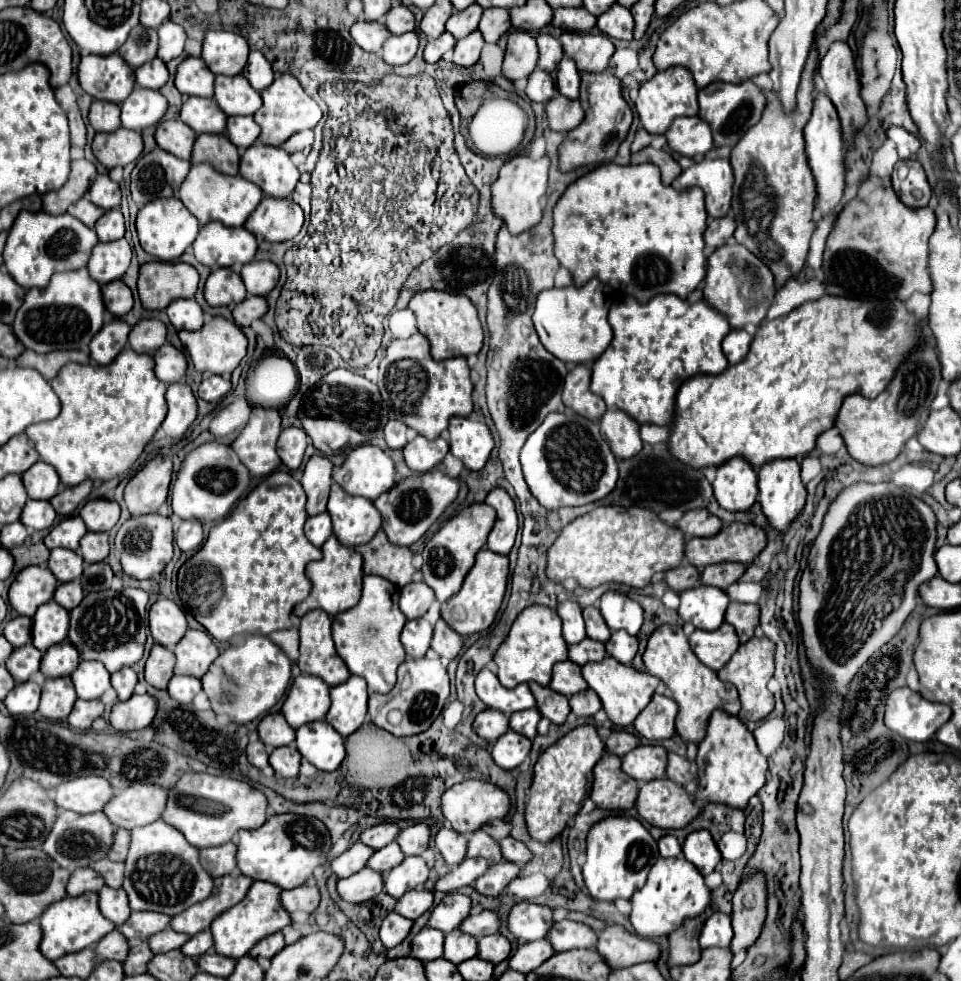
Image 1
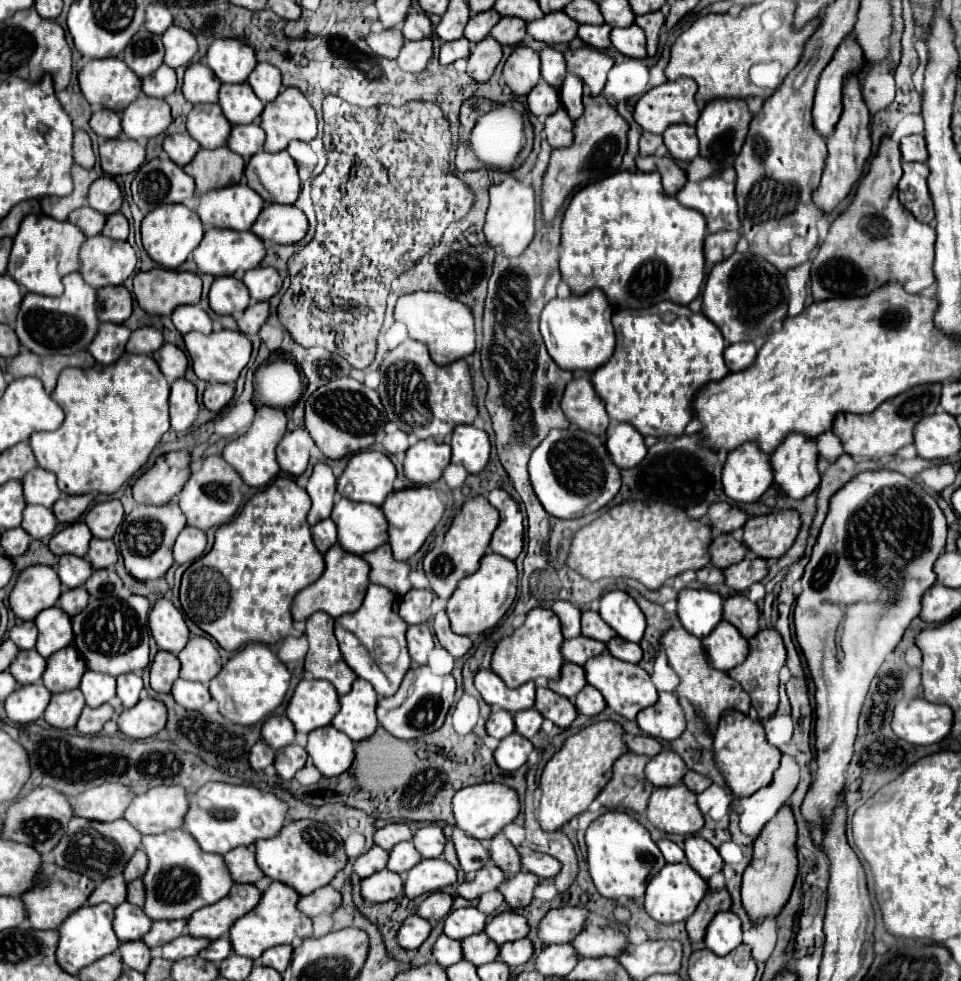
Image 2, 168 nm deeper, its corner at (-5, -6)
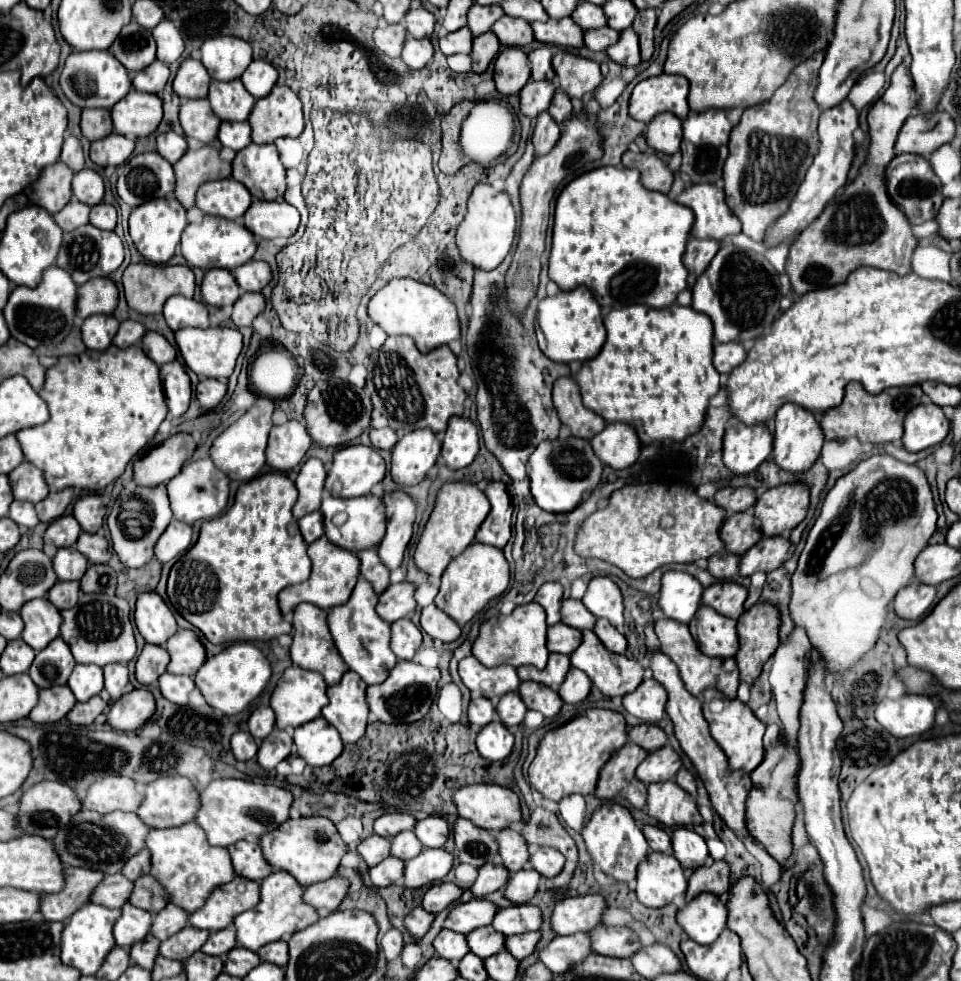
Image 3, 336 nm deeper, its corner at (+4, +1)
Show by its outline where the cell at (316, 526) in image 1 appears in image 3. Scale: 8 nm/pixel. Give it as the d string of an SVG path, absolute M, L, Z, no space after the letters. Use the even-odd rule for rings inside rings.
M311 512L299 520L299 528L305 542L311 544L323 536L323 516L319 512Z

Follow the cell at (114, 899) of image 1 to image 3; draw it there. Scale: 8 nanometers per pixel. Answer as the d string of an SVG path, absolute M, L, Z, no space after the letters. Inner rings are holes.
M127 902L125 906L121 906L121 916L113 926L115 942L117 946L121 948L125 946L129 950L131 944L143 940L149 934L149 928L151 928L151 914Z

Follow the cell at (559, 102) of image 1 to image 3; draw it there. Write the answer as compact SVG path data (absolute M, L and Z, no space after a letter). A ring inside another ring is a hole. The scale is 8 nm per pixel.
M541 112L537 116L535 132L533 132L533 146L535 146L535 156L543 156L551 152L551 148L557 144L561 134L561 128L557 122L553 122L549 112Z

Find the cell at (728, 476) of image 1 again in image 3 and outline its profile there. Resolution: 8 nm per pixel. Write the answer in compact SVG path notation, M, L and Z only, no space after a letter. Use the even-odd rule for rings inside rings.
M731 424L723 436L723 464L735 476L747 476L771 456L773 436L767 426Z

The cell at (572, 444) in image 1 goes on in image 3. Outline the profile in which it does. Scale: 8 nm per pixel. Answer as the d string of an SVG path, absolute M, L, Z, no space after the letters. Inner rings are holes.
M569 436L567 440L555 438L545 440L533 450L529 456L529 478L531 478L531 494L539 508L545 512L569 512L577 508L585 498L591 496L595 486L601 482L603 464L595 456L589 440Z

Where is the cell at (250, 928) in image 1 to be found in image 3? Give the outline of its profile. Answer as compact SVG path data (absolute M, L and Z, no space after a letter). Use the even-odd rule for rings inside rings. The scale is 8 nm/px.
M273 872L261 882L261 900L255 908L239 914L233 924L237 932L237 944L257 952L261 946L281 940L293 932L299 932L319 920L315 908L303 902L303 886L289 872Z

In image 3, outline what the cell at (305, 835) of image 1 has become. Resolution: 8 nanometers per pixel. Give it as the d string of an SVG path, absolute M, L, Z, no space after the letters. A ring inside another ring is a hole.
M321 816L287 820L277 830L263 834L259 840L259 846L263 850L263 858L275 870L289 872L301 886L309 886L309 884L331 878L339 866L339 860L347 852L347 846L341 840L335 824Z

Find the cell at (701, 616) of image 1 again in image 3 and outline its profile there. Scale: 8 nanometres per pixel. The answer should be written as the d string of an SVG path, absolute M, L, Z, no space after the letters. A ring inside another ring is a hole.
M667 572L661 580L659 606L667 618L677 622L691 622L701 606L703 586L699 580L685 572Z

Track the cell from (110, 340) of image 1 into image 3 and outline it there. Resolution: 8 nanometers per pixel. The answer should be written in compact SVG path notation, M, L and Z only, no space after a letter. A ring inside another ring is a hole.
M105 314L89 316L81 324L83 342L89 350L107 350L113 342L113 336L117 334L117 330L119 330L117 318L115 316L105 316Z

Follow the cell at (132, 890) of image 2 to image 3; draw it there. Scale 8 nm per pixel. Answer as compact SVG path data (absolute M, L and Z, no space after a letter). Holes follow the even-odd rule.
M141 876L135 880L135 888L129 896L129 902L137 908L149 910L149 912L159 912L161 908L167 906L167 892L159 886L159 882L151 876Z

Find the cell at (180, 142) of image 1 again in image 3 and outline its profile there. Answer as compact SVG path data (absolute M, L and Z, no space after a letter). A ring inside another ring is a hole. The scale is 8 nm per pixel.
M175 132L159 134L157 136L157 152L173 164L187 152L187 140L185 140L185 136L179 136Z

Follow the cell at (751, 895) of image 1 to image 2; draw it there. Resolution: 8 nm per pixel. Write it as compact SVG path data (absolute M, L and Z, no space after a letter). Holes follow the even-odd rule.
M782 805L754 841L754 857L742 879L742 903L754 923L760 923L770 915L778 915L790 897L794 879L798 875L796 837L794 815L788 805Z

